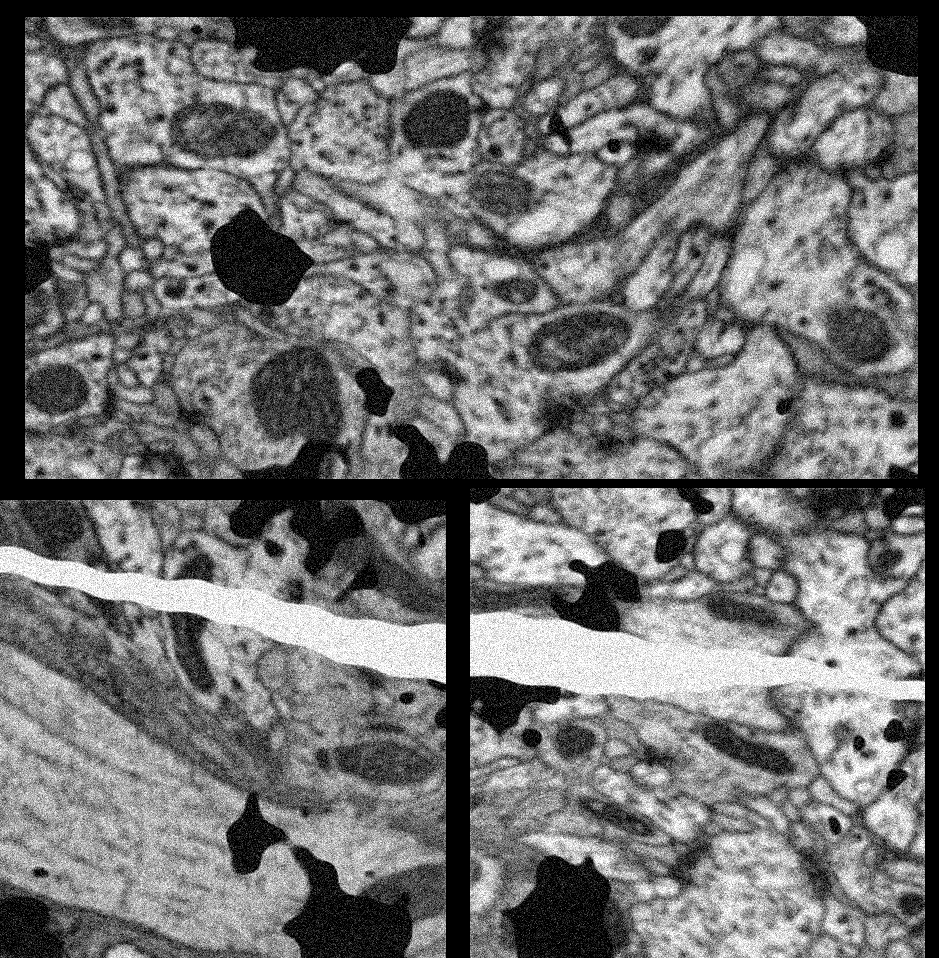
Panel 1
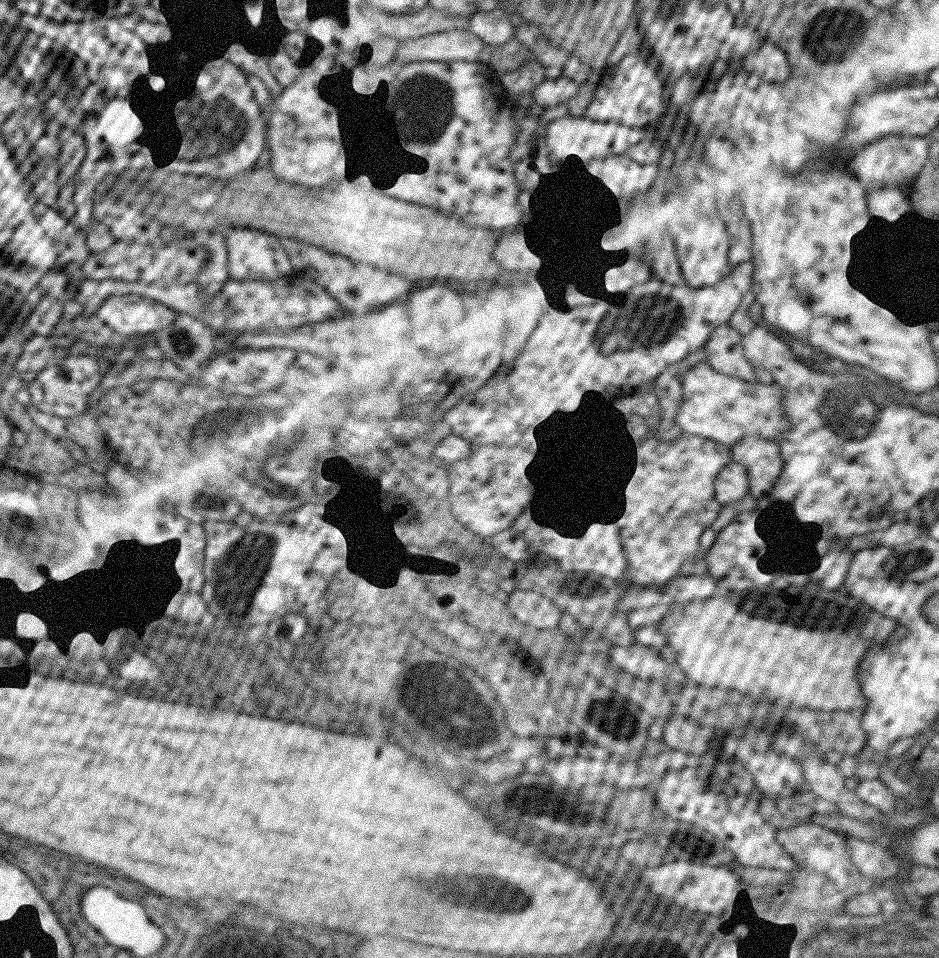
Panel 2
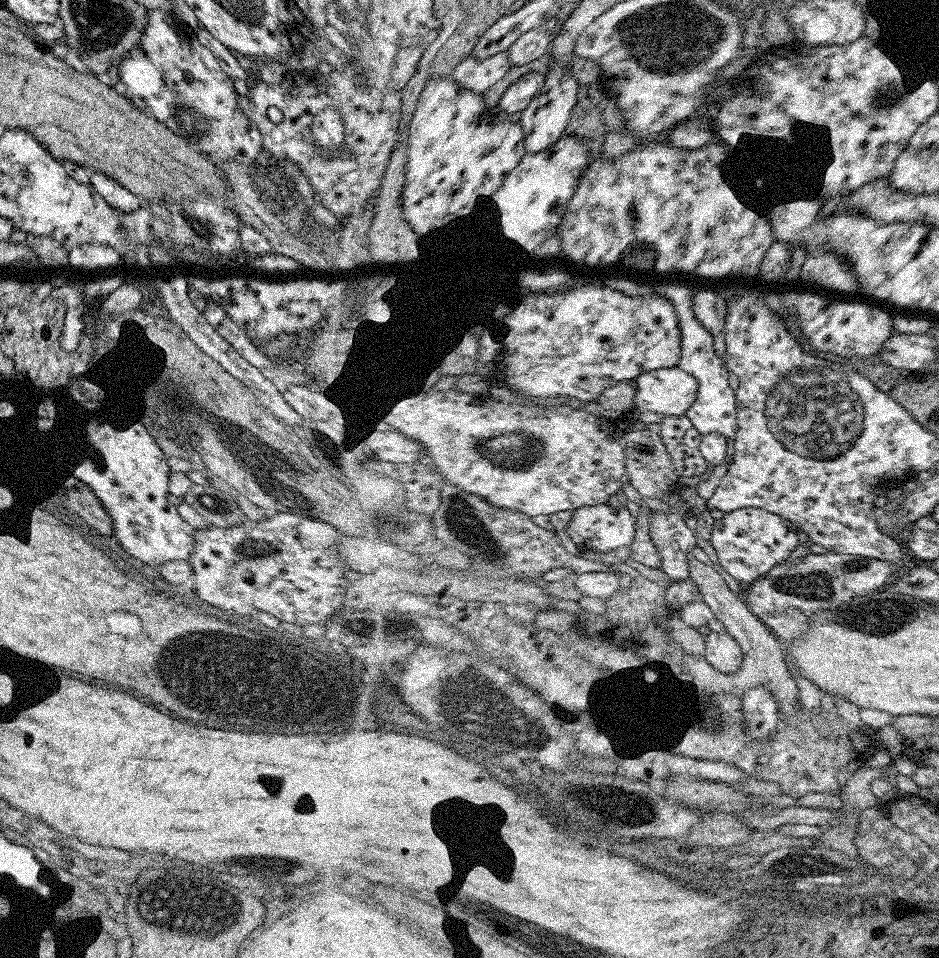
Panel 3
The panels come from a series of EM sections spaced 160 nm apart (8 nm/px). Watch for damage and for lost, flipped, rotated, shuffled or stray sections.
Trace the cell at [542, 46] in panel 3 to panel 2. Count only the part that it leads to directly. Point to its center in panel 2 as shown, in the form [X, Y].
[496, 28]

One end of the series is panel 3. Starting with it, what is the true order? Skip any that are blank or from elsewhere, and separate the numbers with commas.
3, 2, 1

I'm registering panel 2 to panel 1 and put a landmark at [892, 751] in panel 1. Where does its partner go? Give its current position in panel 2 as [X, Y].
[924, 718]

